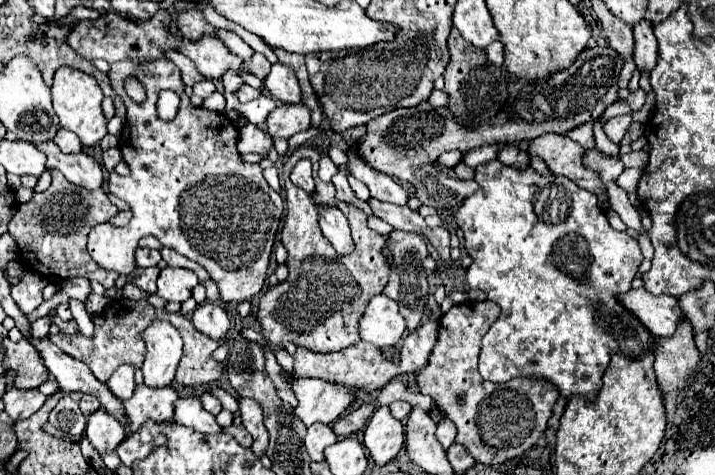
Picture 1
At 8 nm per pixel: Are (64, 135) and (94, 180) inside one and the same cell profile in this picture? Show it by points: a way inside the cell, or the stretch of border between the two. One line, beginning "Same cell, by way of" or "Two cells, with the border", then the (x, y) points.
Two cells, with the border (54, 140), (54, 143), (58, 145), (58, 147), (62, 150), (62, 153), (76, 154), (83, 152)

